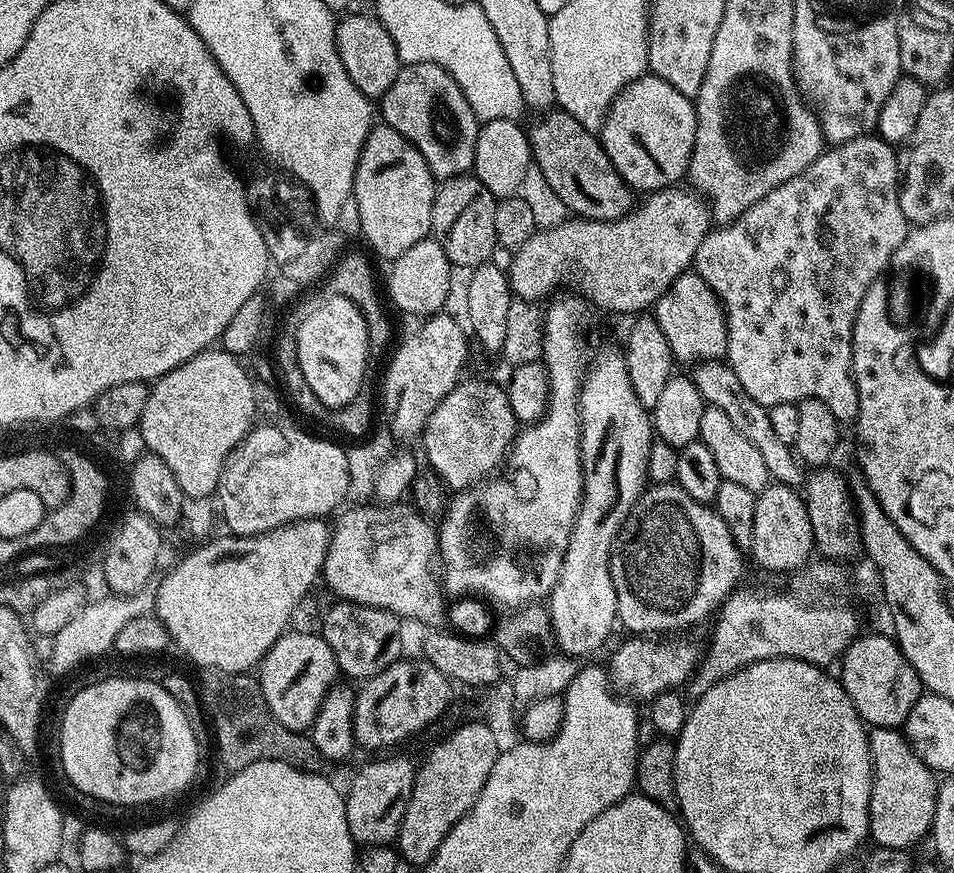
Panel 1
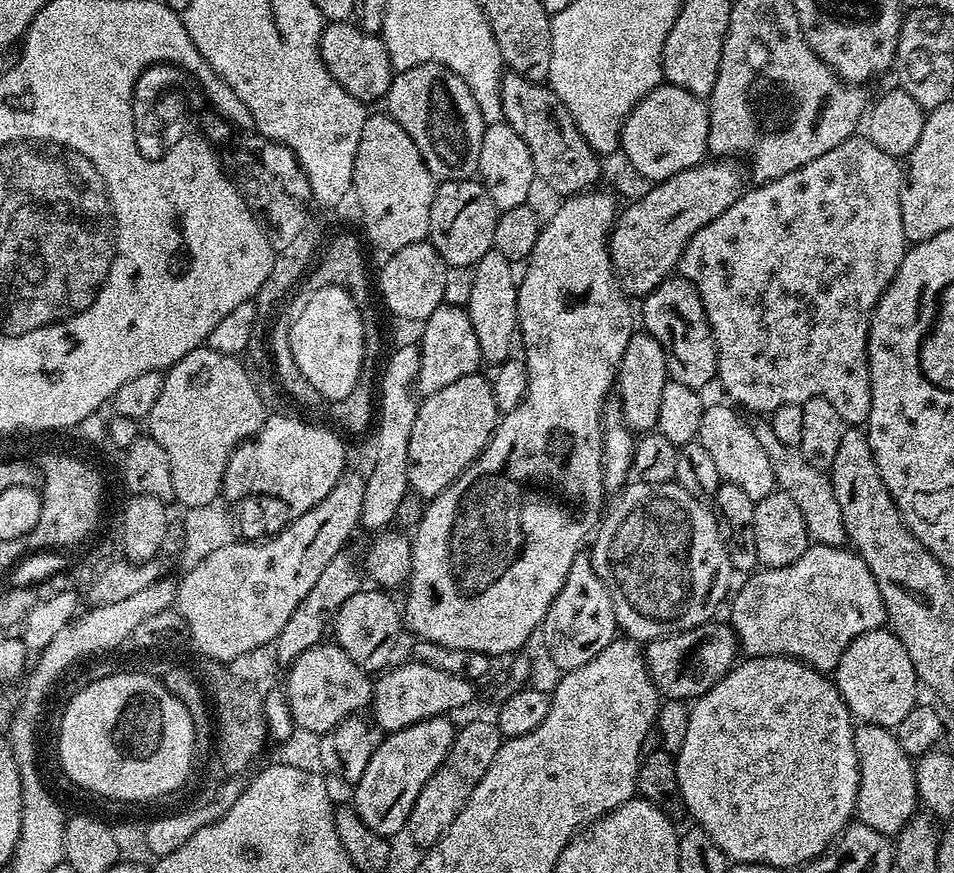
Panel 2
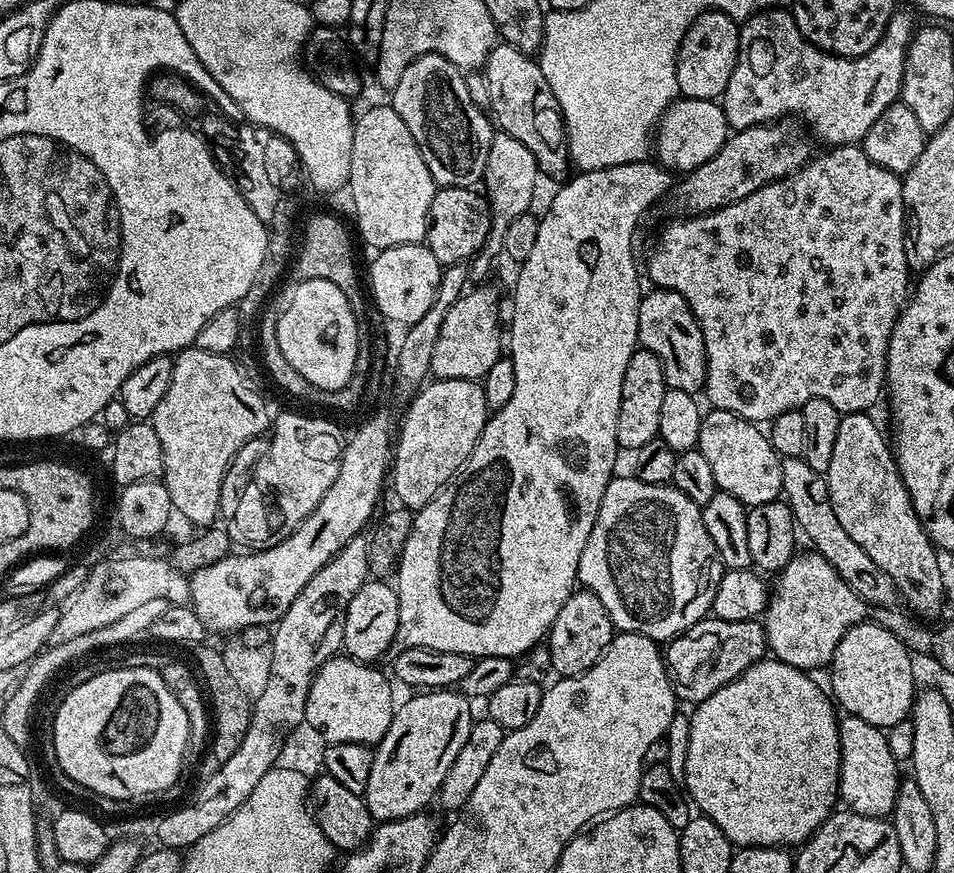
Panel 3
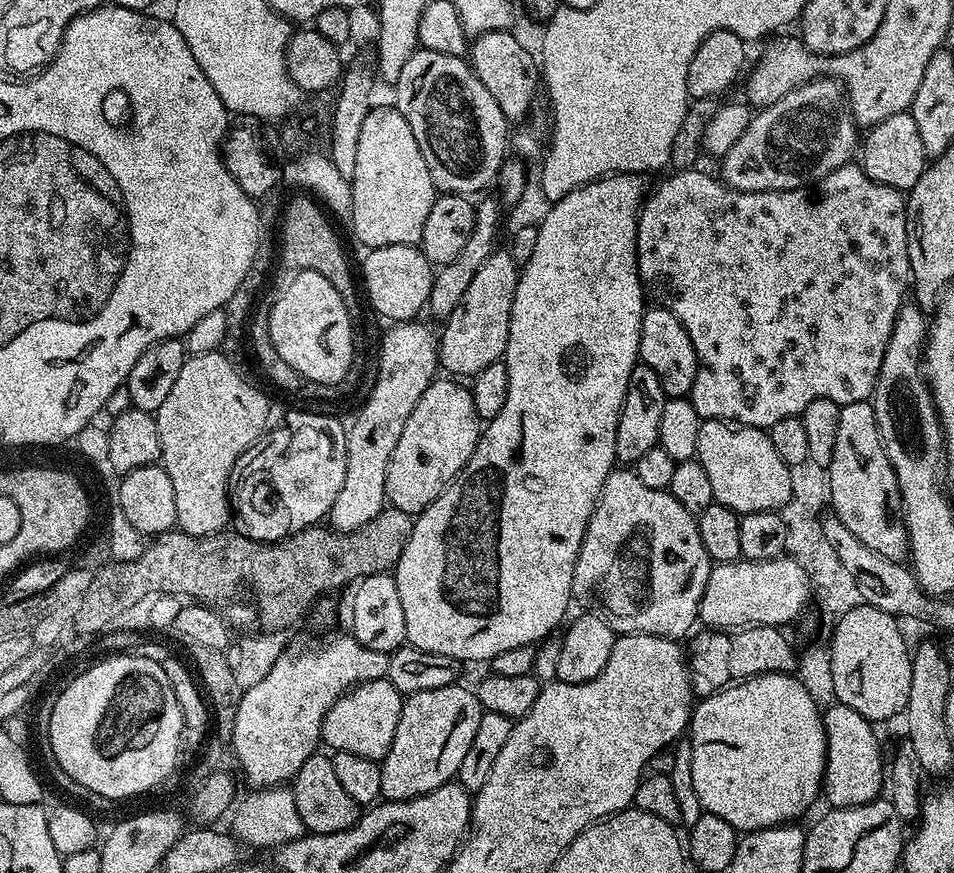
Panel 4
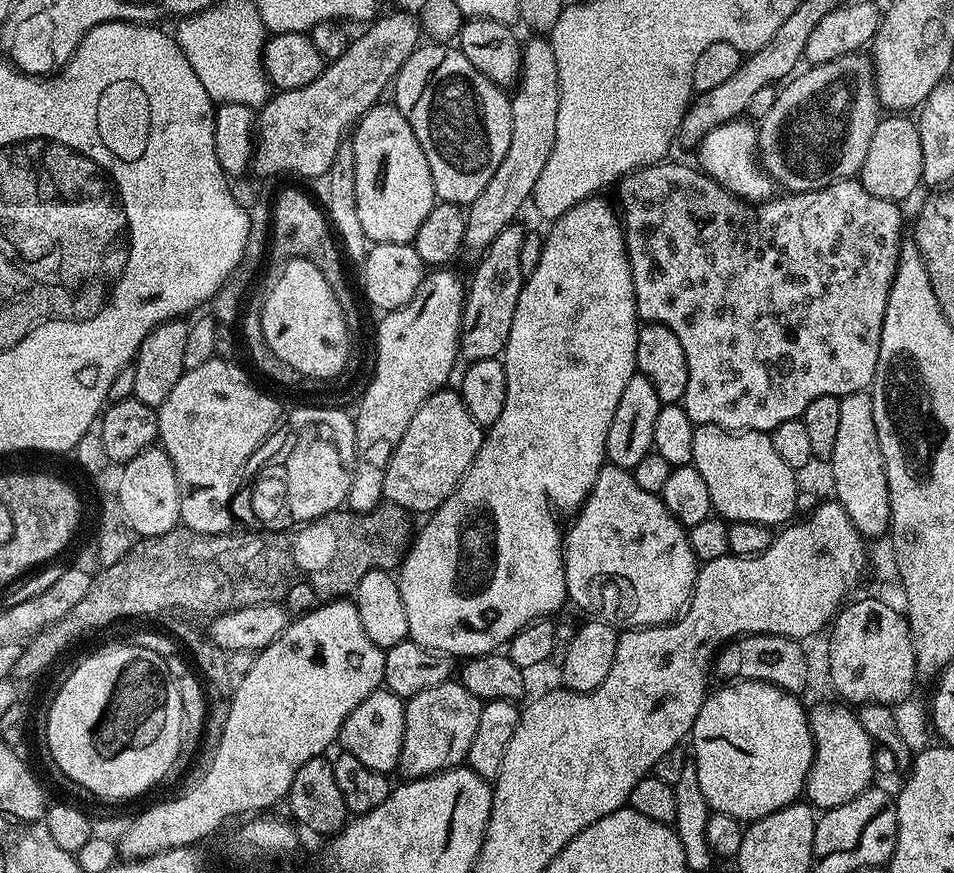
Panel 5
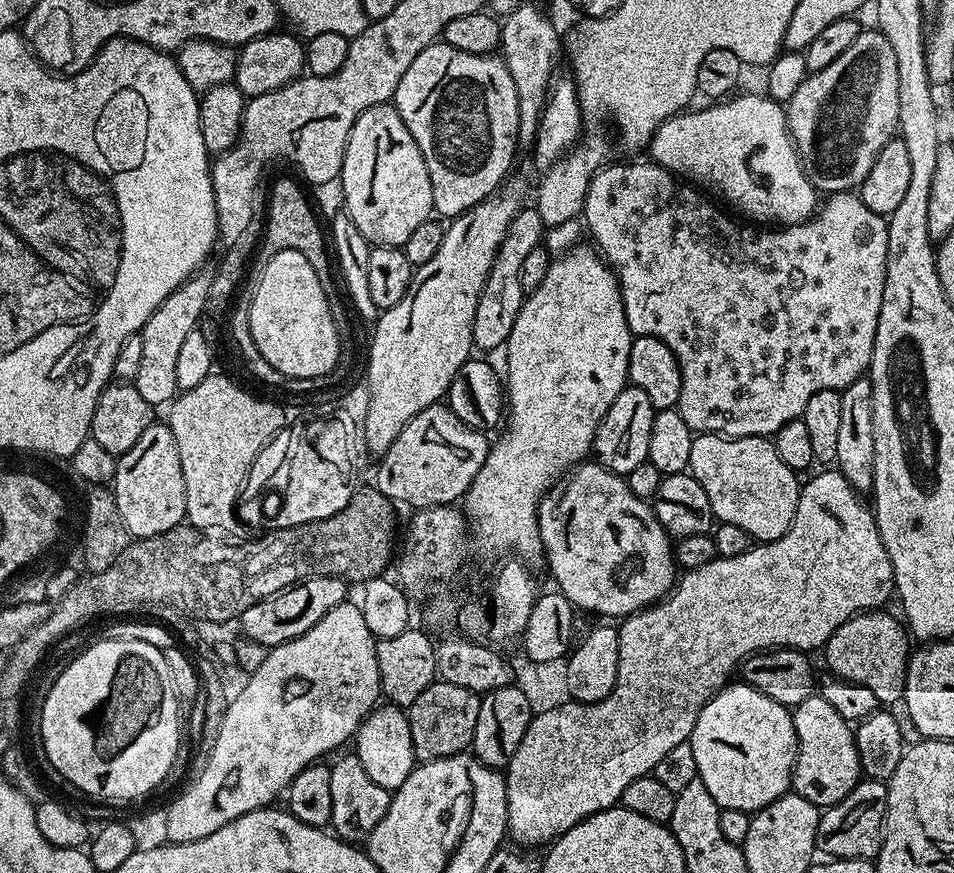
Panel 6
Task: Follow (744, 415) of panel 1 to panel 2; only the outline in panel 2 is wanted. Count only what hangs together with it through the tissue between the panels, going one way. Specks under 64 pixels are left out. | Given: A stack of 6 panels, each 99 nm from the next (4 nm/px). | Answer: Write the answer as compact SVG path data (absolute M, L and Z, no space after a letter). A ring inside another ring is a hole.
M756 422L752 424L752 429L754 438L758 438L762 450L766 450L766 458L770 458L770 466L774 466L777 489L790 494L790 499L796 503L802 519L806 522L809 537L818 544L841 547L847 541L848 535L842 526L842 510L838 506L838 498L834 498L834 486L829 473L810 466L810 462L802 458L799 448L791 448L778 442L771 423Z

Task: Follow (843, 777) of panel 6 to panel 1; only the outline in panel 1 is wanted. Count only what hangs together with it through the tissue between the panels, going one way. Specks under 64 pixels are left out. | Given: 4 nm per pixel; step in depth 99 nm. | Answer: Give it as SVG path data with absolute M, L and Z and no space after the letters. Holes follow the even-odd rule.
M872 728L868 734L868 745L870 746L870 754L872 755L872 793L870 794L870 810L868 811L868 834L873 845L882 848L891 848L893 850L911 849L911 844L916 844L920 839L927 837L932 831L932 823L934 822L934 810L936 809L936 789L938 787L937 773L924 764L922 758L918 756L908 744L907 740L897 729L894 728Z

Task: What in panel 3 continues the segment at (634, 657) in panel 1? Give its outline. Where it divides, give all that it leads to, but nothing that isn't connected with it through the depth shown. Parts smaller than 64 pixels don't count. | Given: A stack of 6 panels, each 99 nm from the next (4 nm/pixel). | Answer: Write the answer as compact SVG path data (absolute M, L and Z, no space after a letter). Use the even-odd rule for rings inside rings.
M705 618L685 632L672 637L663 649L664 664L668 667L668 681L677 701L689 700L695 706L734 678L738 678L751 664L765 659L768 639L763 623L754 620L718 620Z

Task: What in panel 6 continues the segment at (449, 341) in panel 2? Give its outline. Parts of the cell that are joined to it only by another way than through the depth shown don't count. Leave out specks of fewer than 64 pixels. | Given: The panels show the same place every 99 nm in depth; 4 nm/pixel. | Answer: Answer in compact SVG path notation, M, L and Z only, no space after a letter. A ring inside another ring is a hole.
M534 206L521 207L519 214L510 222L506 238L502 238L494 264L488 271L486 286L482 286L478 310L474 310L472 343L479 351L481 348L484 352L492 352L495 348L503 349L507 345L510 330L514 330L514 318L518 318L518 310L524 304L526 295L522 290L522 282L518 282L522 261L525 260L526 254L530 254L530 250L541 247L545 233L546 225Z

